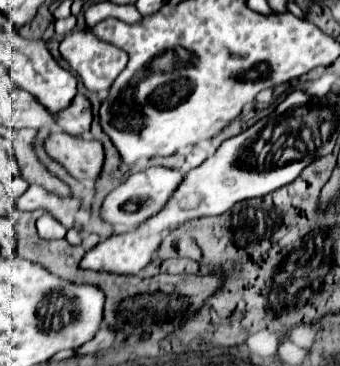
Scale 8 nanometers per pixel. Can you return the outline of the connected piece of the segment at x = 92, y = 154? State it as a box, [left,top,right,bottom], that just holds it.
[45,132,105,182]

